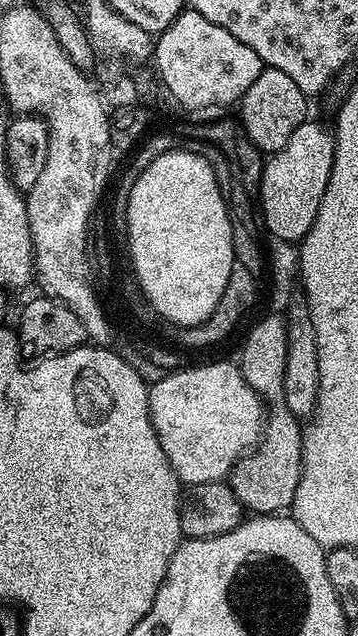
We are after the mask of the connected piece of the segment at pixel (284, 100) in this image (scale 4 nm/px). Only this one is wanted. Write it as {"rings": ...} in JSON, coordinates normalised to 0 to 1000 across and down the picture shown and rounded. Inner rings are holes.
{"rings":[[[740,105],[732,107],[723,124],[690,137],[670,156],[668,195],[712,233],[729,236],[732,242],[760,244],[779,237],[779,231],[791,231],[791,225],[802,225],[802,219],[813,219],[813,206],[855,190],[860,164],[866,160],[852,146],[835,143],[835,135],[793,112]]]}

